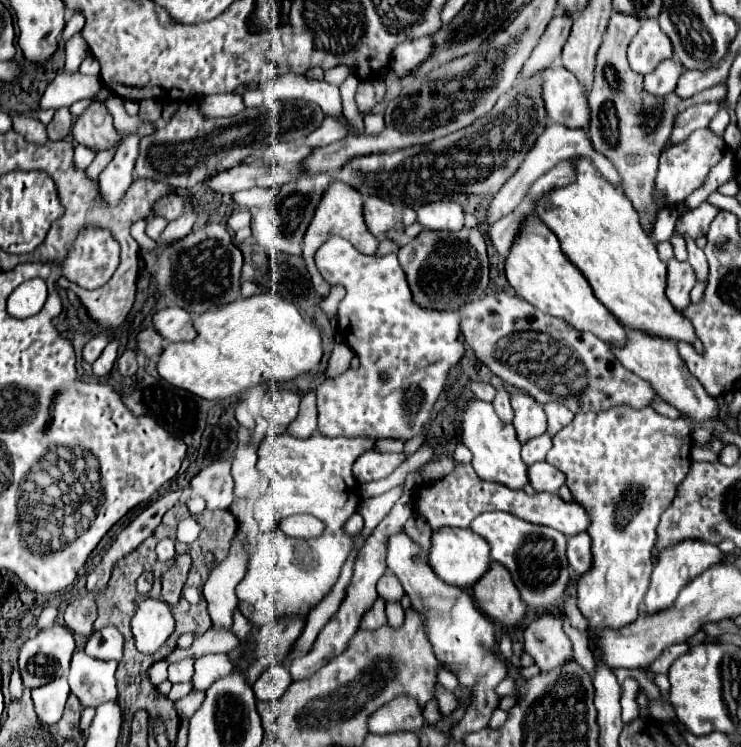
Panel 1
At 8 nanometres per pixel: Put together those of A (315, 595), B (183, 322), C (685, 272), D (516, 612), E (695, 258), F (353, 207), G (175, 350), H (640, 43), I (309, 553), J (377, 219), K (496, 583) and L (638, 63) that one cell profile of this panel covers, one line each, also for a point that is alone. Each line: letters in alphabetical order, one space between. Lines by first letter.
A I
B
C
D K
E
F
G
H L
J

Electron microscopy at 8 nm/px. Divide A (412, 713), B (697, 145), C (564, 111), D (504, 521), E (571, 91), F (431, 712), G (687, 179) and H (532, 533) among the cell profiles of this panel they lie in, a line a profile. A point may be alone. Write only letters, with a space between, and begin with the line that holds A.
A
B G
C E
D H
F

